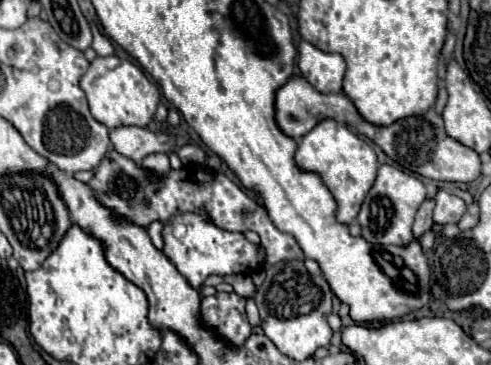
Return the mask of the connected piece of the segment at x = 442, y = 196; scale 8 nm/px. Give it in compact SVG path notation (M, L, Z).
M439 190L435 196L435 210L433 210L433 222L435 224L457 224L461 220L461 216L465 214L467 206L459 196L453 196L445 190Z

